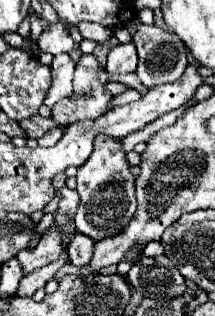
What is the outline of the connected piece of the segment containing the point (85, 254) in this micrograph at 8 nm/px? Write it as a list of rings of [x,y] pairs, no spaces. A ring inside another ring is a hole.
[[[78,233],[68,247],[70,263],[76,267],[86,267],[90,263],[92,253],[94,253],[94,241],[82,233]]]

